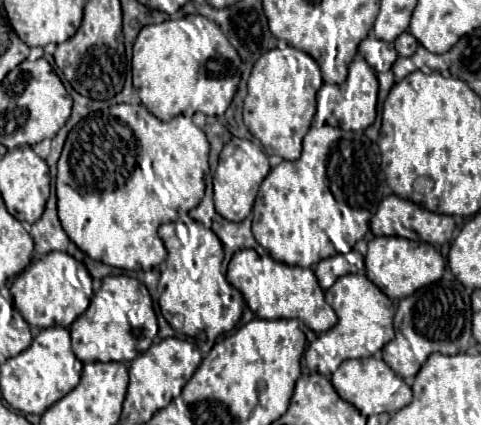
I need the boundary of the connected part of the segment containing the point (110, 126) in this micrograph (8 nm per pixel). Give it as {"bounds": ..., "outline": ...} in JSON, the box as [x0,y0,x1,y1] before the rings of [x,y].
{"bounds":[57,104,210,270],"outline":[[[117,104],[117,106],[111,106],[107,108],[105,112],[93,112],[89,116],[85,116],[67,136],[67,142],[65,142],[65,148],[61,152],[61,158],[57,162],[57,210],[59,210],[59,220],[63,222],[63,230],[67,230],[67,236],[85,252],[85,254],[91,254],[91,258],[99,260],[99,262],[107,262],[109,266],[115,266],[115,268],[123,268],[123,270],[151,270],[155,266],[159,266],[165,258],[167,258],[167,250],[163,246],[163,240],[159,238],[157,234],[157,228],[163,224],[163,222],[169,222],[169,220],[177,220],[179,218],[179,210],[181,210],[181,204],[184,204],[182,210],[188,211],[191,208],[195,208],[205,193],[205,170],[209,170],[209,158],[210,145],[205,136],[205,132],[195,126],[191,122],[191,118],[185,118],[185,116],[175,116],[173,120],[169,122],[163,122],[159,118],[155,118],[143,104]]]}

